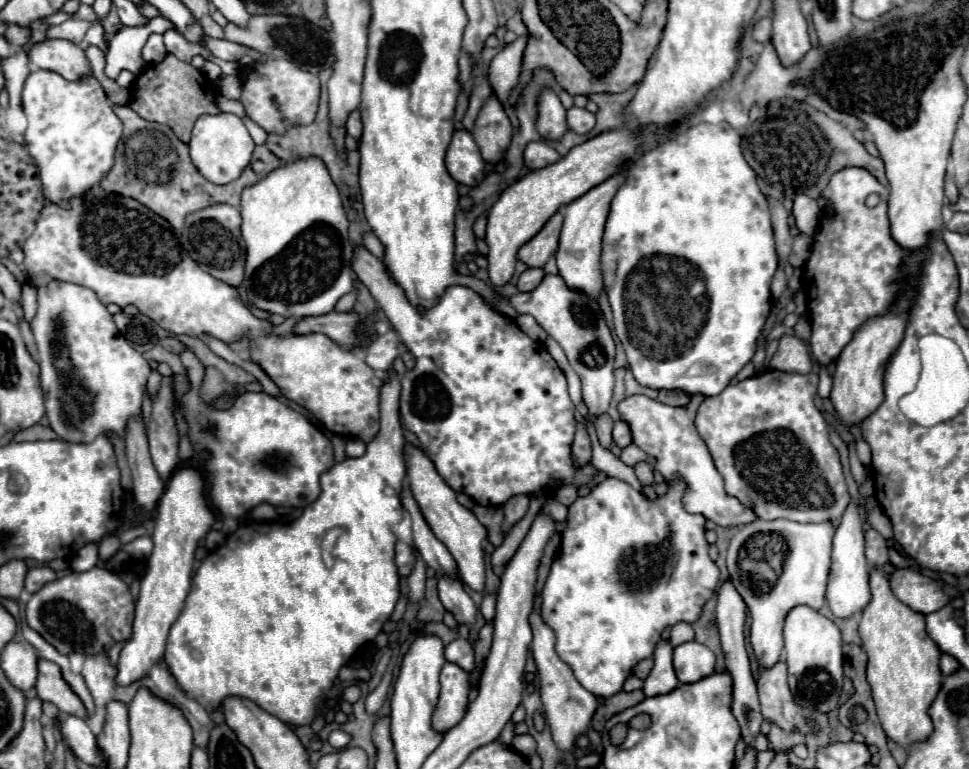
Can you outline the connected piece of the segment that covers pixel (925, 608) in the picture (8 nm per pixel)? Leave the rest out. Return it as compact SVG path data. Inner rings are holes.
M894 568L890 576L890 588L900 602L920 614L936 612L950 602L950 596L934 578L922 576L910 568Z

